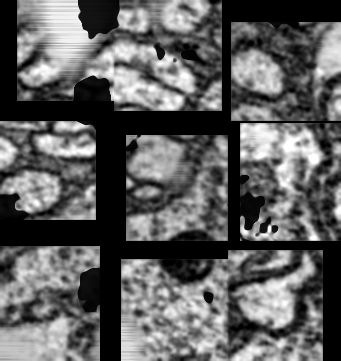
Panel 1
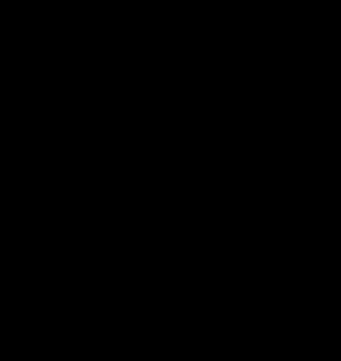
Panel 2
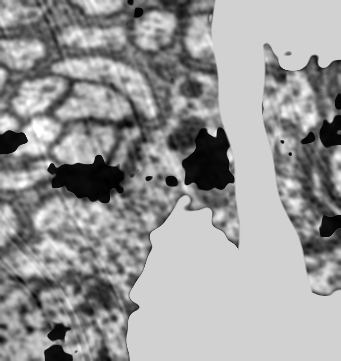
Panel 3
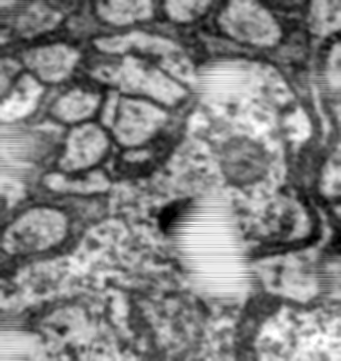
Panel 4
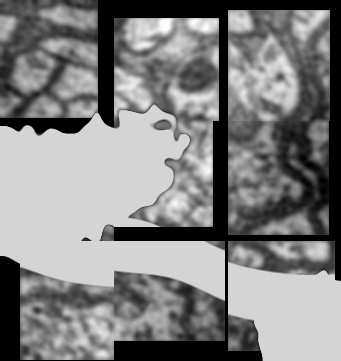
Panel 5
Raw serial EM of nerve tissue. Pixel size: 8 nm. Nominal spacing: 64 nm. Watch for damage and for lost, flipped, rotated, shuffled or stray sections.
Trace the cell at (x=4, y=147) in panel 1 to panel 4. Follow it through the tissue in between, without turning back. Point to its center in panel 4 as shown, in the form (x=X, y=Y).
(x=12, y=191)

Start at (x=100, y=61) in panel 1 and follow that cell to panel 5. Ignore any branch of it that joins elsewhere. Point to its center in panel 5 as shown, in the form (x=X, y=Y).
(x=32, y=73)

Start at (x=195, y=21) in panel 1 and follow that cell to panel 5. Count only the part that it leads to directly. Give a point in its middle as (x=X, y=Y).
(x=148, y=29)

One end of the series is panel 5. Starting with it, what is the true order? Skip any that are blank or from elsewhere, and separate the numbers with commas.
5, 3, 4, 1

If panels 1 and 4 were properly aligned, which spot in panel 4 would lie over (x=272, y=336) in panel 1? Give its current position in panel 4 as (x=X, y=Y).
(x=293, y=310)

